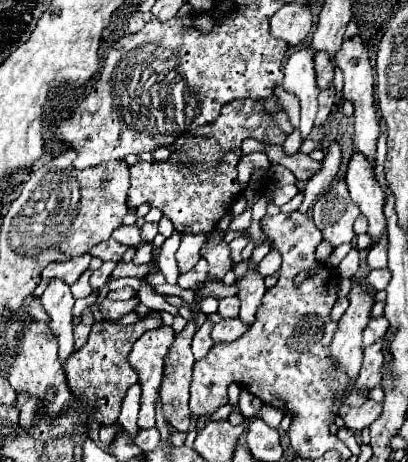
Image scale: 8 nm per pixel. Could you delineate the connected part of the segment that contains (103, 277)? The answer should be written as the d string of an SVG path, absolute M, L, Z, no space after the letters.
M103 262L103 264L101 264L101 268L97 268L95 272L91 272L91 278L89 278L91 288L93 288L93 290L103 288L103 284L105 284L105 282L107 282L107 278L111 276L113 268L115 268L115 264L113 264L113 262Z

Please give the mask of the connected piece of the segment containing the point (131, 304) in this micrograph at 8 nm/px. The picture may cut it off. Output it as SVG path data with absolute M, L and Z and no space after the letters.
M103 298L101 304L99 304L99 310L103 314L105 320L119 320L123 314L127 312L133 312L137 306L137 300L131 298L131 300L125 300L125 302L119 302L119 300L109 300L109 298Z

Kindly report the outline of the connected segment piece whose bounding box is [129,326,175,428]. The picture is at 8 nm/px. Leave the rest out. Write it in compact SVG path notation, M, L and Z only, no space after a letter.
M161 326L139 338L139 342L135 342L129 354L129 362L133 370L139 374L139 384L143 388L141 412L137 420L139 428L155 428L157 388L163 380L163 362L173 338L175 338L173 328Z

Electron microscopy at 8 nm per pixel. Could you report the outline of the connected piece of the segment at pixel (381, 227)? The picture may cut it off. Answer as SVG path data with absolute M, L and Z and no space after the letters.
M359 152L351 154L345 180L347 180L347 186L349 186L351 200L359 206L361 214L369 222L367 234L371 236L373 244L377 244L387 232L385 230L385 216L383 216L383 202L385 202L383 196L385 196L385 192L381 190L381 186L373 178L371 164Z

